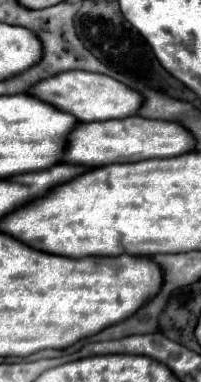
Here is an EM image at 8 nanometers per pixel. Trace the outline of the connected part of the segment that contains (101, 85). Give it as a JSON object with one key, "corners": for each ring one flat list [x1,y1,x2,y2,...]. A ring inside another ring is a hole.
{"corners":[[71,70,71,72,63,72,59,76,41,80,29,92,31,92,31,96,39,96,41,100,55,104,57,108,67,108,67,112,75,112,75,116,79,116,79,120,83,120,83,122,135,116,139,112,139,108,143,106,143,96,135,88,131,88,111,76,83,72,83,70]]}

